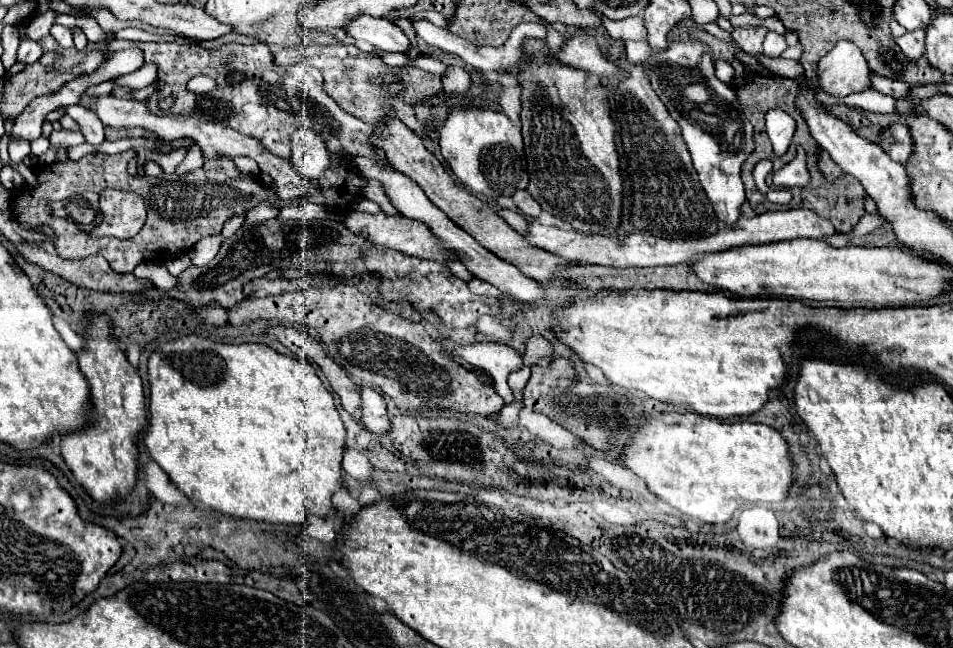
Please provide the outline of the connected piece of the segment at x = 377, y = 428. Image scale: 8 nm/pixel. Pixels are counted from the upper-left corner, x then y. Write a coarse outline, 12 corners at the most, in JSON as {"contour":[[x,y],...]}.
{"contour":[[363,387],[363,421],[387,435],[391,421],[383,397]]}

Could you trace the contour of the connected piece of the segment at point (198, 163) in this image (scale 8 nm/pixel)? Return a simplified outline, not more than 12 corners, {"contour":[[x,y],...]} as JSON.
{"contour":[[194,141],[176,173],[182,175],[204,165],[200,147]]}

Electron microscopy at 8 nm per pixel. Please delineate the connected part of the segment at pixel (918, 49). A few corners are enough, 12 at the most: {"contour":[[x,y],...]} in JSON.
{"contour":[[911,31],[895,41],[913,61],[925,53],[925,31]]}

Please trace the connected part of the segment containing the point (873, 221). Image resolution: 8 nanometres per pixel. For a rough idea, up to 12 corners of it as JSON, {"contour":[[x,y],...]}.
{"contour":[[877,211],[865,213],[850,237],[868,234],[887,222]]}

